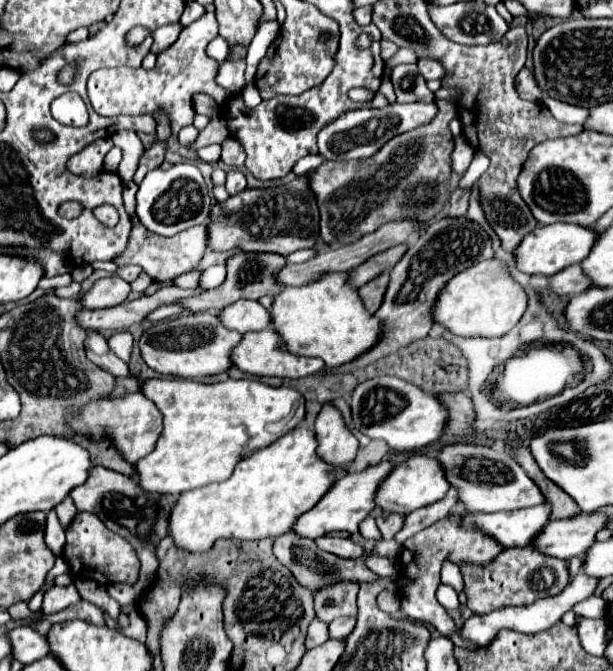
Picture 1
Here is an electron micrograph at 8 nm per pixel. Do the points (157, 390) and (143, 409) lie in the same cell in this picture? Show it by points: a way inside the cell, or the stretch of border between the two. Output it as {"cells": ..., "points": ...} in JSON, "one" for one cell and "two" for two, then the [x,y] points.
{"cells":"two","points":[[155,447],[163,432],[163,416],[158,408],[156,408],[154,402],[146,398],[141,392]]}

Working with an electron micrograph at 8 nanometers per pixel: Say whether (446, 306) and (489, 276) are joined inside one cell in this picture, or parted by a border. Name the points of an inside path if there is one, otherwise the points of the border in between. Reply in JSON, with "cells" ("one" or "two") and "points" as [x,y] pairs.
{"cells":"one","points":[[469,299]]}

